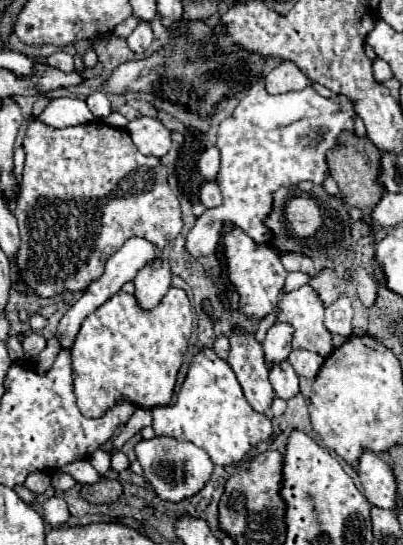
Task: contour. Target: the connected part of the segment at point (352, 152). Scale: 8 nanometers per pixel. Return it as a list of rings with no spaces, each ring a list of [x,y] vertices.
[[[342,131],[336,147],[328,151],[326,163],[348,207],[360,207],[364,211],[364,221],[370,223],[370,213],[384,193],[384,189],[376,183],[380,171],[380,149],[374,147],[374,143],[370,143],[368,137],[358,137],[354,131]]]

